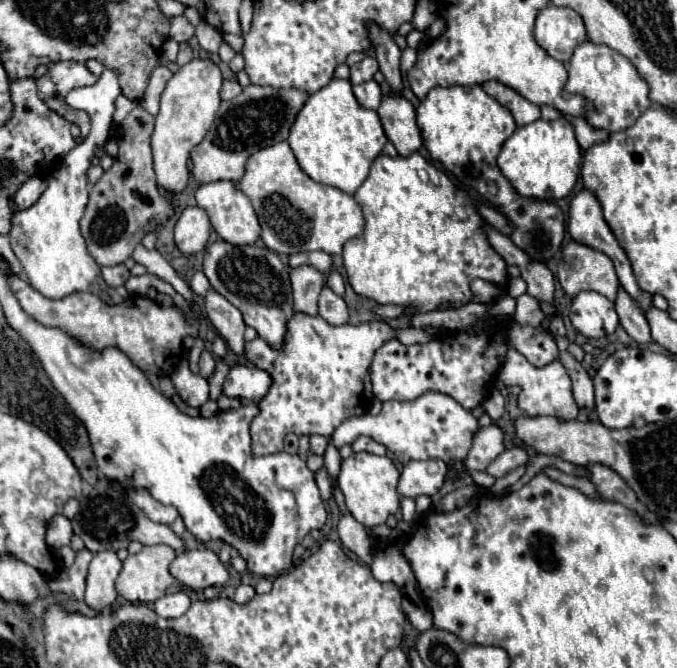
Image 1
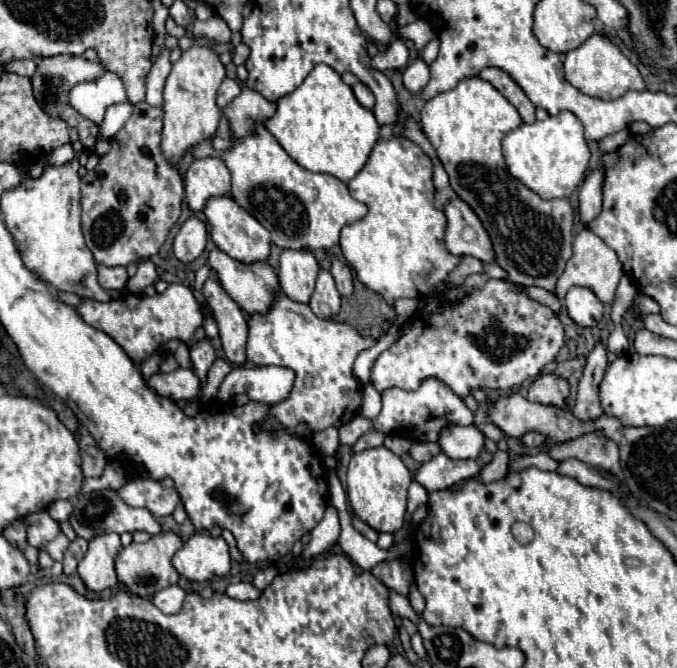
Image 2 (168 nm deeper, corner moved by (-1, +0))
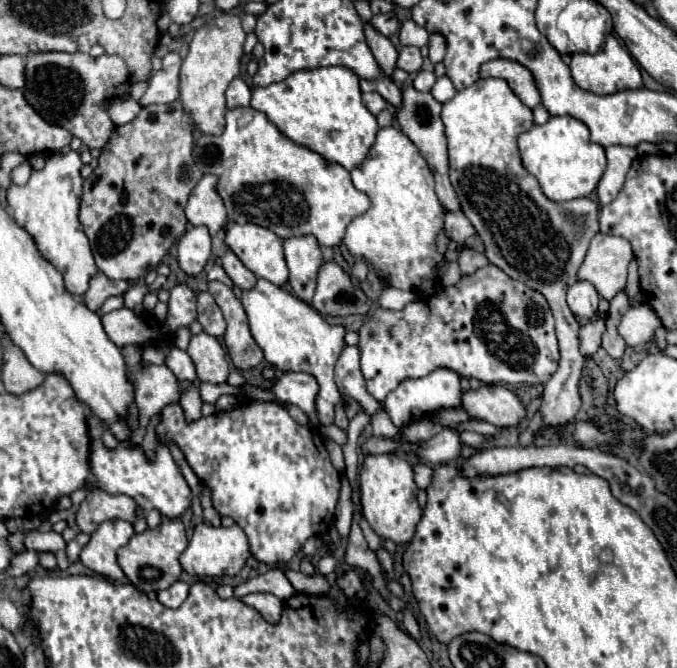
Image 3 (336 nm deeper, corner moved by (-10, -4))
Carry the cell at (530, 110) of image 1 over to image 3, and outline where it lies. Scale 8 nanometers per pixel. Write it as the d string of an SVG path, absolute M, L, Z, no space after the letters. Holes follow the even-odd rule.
M497 58L497 60L485 62L481 66L481 76L483 78L503 78L511 86L511 90L517 94L517 98L529 108L535 108L541 102L541 96L537 92L531 72L513 60Z

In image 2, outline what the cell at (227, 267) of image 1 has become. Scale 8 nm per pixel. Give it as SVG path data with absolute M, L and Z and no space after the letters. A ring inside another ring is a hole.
M214 248L210 252L210 268L214 268L218 272L218 278L222 282L222 288L230 294L230 298L234 298L234 302L238 302L238 306L242 306L248 314L254 314L254 312L266 312L270 302L272 302L272 296L274 292L278 290L280 282L278 282L278 276L274 272L274 268L266 262L256 262L256 264L244 264L244 262L238 262L234 258L230 258L228 254L224 254L222 250Z

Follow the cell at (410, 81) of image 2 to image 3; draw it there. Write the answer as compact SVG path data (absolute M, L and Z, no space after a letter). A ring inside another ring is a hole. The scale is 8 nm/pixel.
M421 70L421 72L417 72L417 76L413 78L413 86L415 86L415 90L419 90L419 92L429 92L429 90L433 88L433 84L435 84L435 74L433 74L433 72Z

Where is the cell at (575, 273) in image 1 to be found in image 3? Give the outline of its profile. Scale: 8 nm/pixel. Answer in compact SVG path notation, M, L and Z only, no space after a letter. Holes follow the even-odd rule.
M597 234L591 240L577 278L591 282L601 298L611 300L615 294L625 290L631 260L631 244L625 238Z

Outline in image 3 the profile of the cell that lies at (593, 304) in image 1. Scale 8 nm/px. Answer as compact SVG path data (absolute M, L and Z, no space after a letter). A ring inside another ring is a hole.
M577 280L567 290L567 304L575 316L585 318L585 320L595 320L597 306L599 306L599 294L589 282Z

